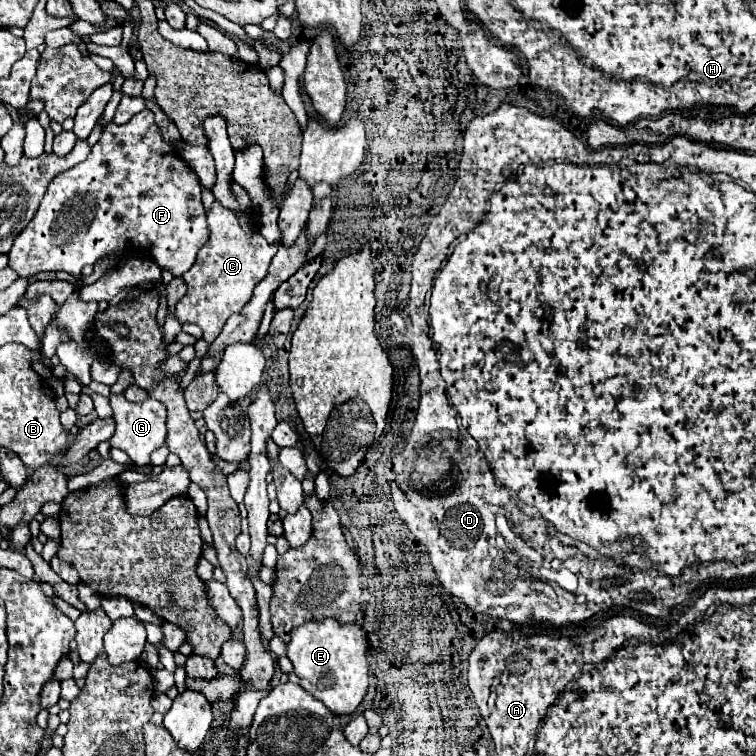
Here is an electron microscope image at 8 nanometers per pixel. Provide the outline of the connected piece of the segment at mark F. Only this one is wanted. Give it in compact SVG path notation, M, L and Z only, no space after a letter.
M143 109L123 125L115 125L113 121L103 125L101 139L93 145L89 157L51 181L31 225L13 241L9 267L19 277L31 277L39 271L65 271L79 277L85 265L95 265L111 253L119 257L147 253L161 269L181 277L193 265L199 247L207 241L207 233L205 207L201 203L201 187L195 171L179 157L175 145L163 139L155 123L155 113Z

